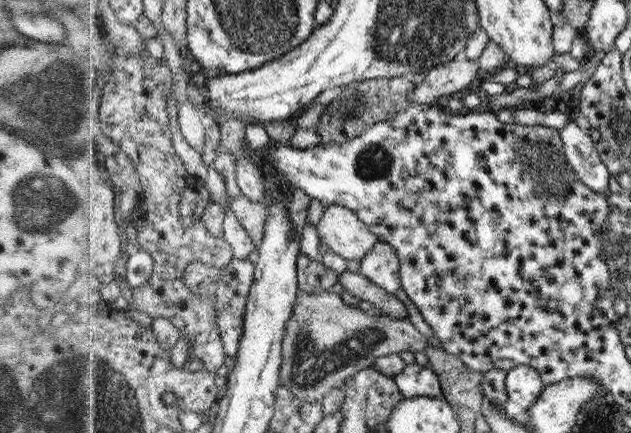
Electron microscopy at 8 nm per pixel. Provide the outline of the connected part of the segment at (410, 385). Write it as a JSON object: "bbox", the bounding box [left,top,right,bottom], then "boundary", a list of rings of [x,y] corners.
{"bbox":[394,363,442,397],"boundary":[[[417,363],[407,364],[403,370],[394,376],[396,384],[404,397],[441,397],[442,389],[437,374]]]}

